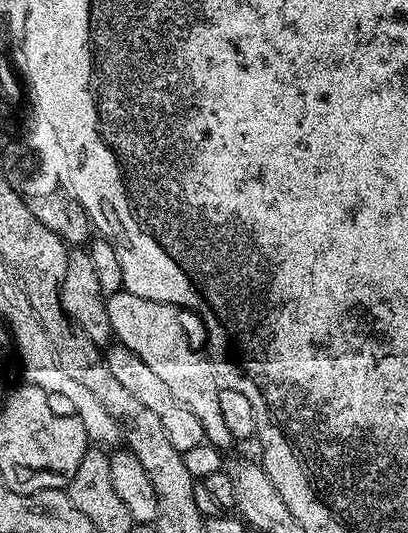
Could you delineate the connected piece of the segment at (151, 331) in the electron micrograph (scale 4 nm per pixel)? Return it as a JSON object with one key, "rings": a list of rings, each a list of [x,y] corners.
{"rings":[[[128,291],[110,293],[106,296],[107,319],[111,319],[114,338],[126,345],[155,375],[159,375],[175,399],[187,407],[187,411],[195,414],[199,424],[203,426],[203,435],[208,444],[216,449],[228,451],[235,445],[231,431],[227,426],[219,408],[219,395],[222,386],[219,384],[217,370],[212,360],[204,352],[196,353],[189,337],[185,334],[185,325],[181,322],[182,310],[176,305],[159,303],[155,299],[143,299],[143,295],[135,295]]]}

